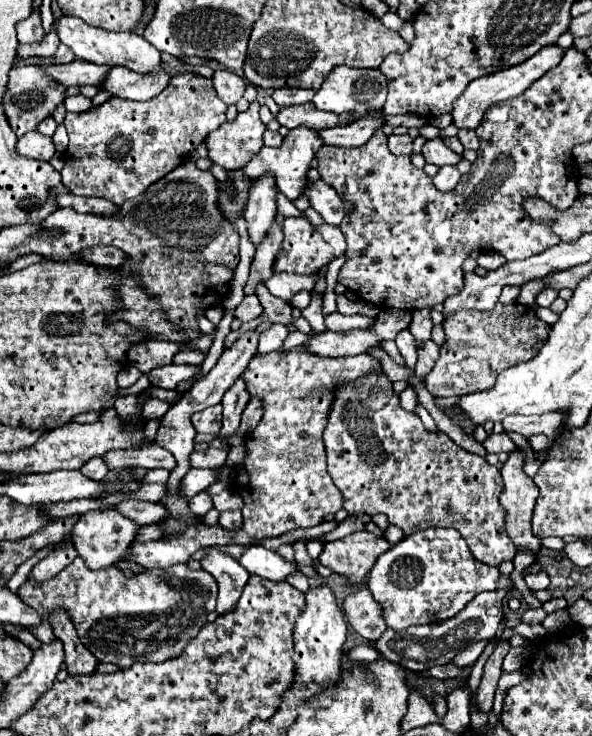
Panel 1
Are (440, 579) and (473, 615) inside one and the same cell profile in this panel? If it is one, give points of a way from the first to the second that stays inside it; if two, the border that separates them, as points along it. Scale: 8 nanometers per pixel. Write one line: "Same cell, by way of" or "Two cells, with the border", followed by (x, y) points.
Two cells, with the border (387, 628), (402, 631), (410, 626), (440, 623), (459, 614), (462, 608), (467, 607), (477, 595), (480, 595), (480, 592), (499, 590)

